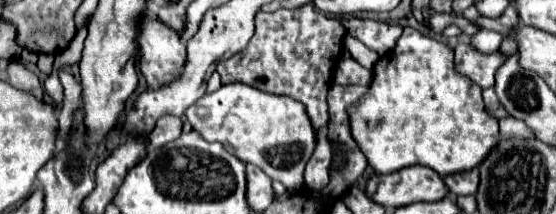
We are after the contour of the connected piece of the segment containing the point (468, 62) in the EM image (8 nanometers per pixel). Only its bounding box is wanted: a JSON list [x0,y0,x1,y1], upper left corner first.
[454,43,504,89]

